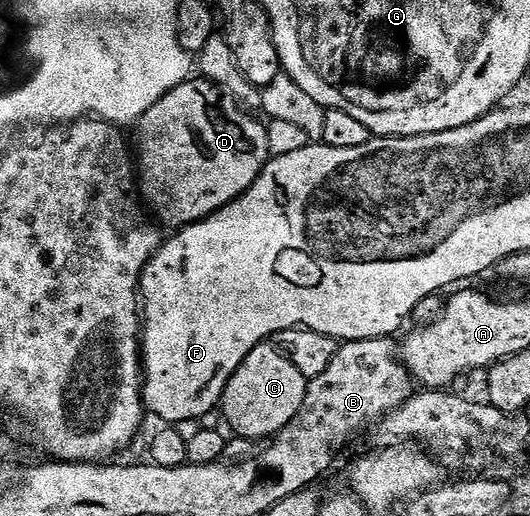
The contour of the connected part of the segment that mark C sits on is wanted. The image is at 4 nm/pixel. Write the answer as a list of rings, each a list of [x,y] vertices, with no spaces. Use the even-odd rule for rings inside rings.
[[[256,346],[247,356],[247,360],[239,364],[231,380],[227,380],[227,388],[219,403],[219,414],[225,417],[226,424],[233,429],[232,433],[236,437],[250,440],[272,439],[283,427],[291,424],[299,408],[303,408],[303,396],[309,387],[308,381],[303,372],[295,368],[288,353],[274,346]]]

